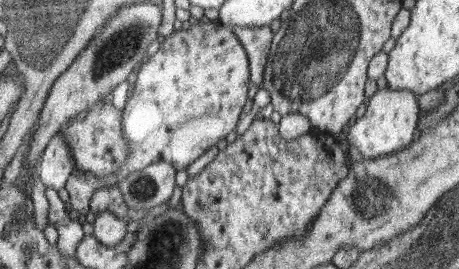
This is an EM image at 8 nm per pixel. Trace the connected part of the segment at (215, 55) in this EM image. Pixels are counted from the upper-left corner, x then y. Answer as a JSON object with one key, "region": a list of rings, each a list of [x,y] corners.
{"region":[[[202,20],[201,22],[195,22],[189,30],[174,31],[172,35],[161,40],[158,51],[152,54],[148,61],[144,61],[144,64],[140,67],[140,71],[137,72],[132,96],[127,98],[123,109],[123,132],[124,138],[128,140],[128,155],[126,155],[126,160],[128,161],[120,165],[120,171],[114,171],[114,173],[110,173],[106,175],[106,177],[96,177],[94,173],[82,173],[82,171],[78,171],[78,169],[72,171],[72,174],[68,177],[68,181],[66,181],[65,188],[68,190],[68,194],[70,195],[70,204],[72,205],[71,208],[74,214],[81,213],[86,215],[87,212],[90,212],[88,204],[90,204],[90,198],[94,196],[94,192],[98,192],[98,190],[102,190],[102,188],[110,189],[112,186],[118,185],[121,181],[126,179],[128,175],[133,172],[144,170],[144,168],[150,166],[150,164],[154,164],[156,162],[168,162],[168,164],[172,164],[172,166],[176,168],[176,171],[186,169],[190,164],[192,164],[192,162],[198,159],[198,157],[202,156],[208,148],[212,148],[214,144],[218,144],[220,140],[224,140],[224,138],[228,136],[228,133],[232,132],[232,130],[236,128],[236,122],[238,122],[240,112],[242,112],[242,106],[244,106],[244,104],[246,104],[246,100],[248,100],[246,92],[250,90],[248,86],[250,86],[251,69],[250,58],[246,58],[247,52],[244,52],[245,48],[243,47],[243,43],[236,35],[237,34],[233,32],[232,28],[220,25],[218,21]]]}

